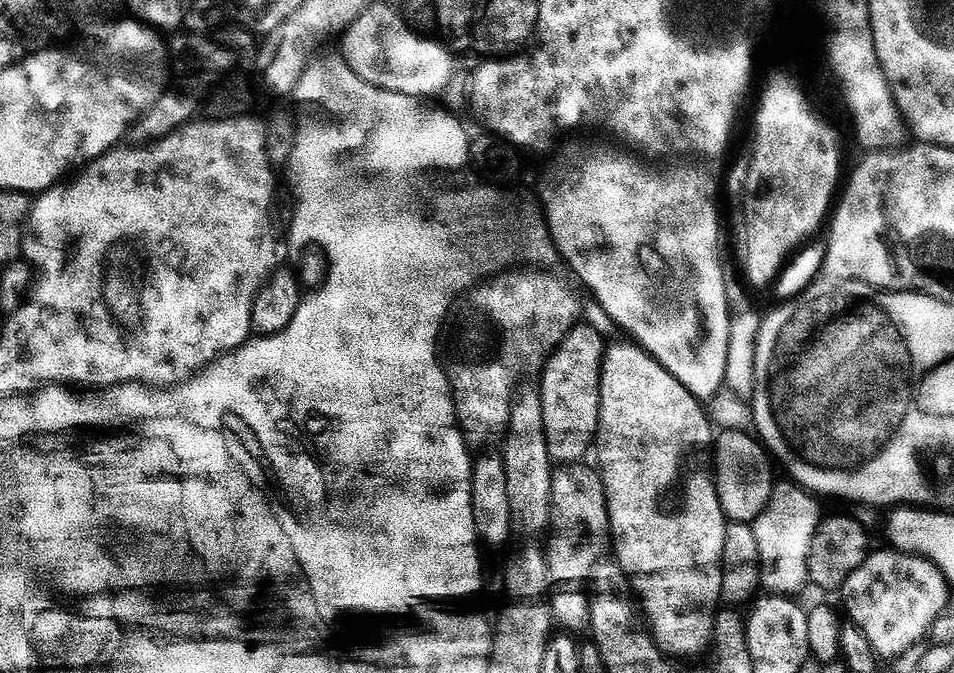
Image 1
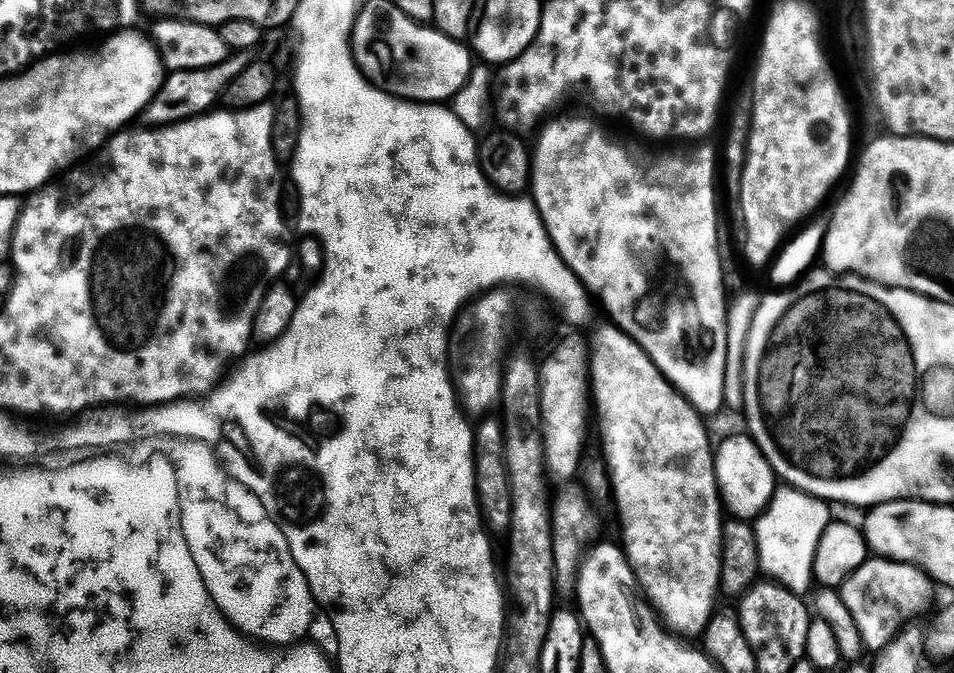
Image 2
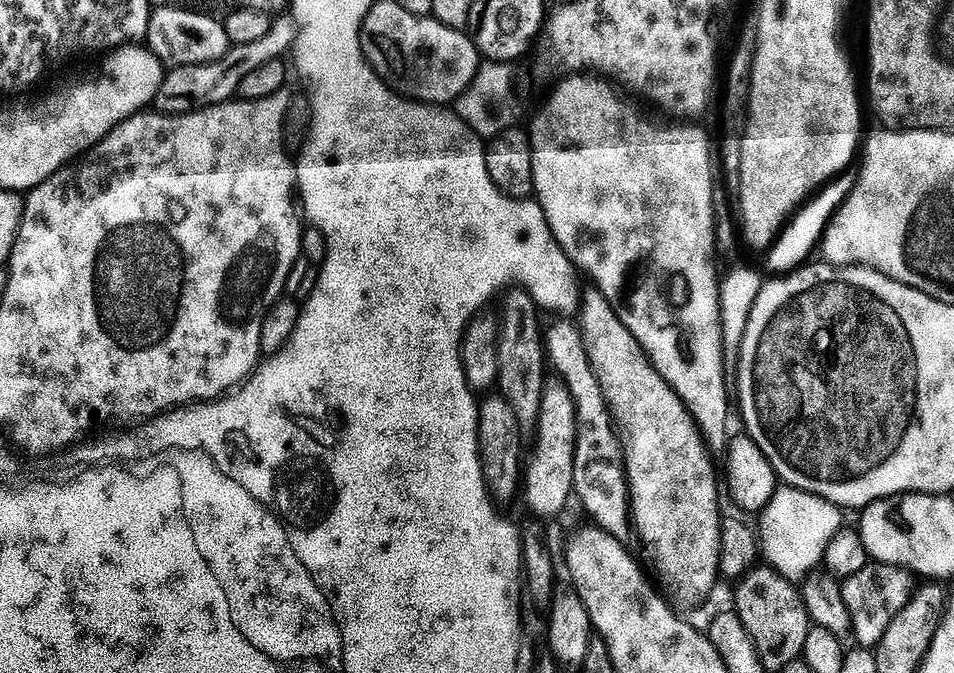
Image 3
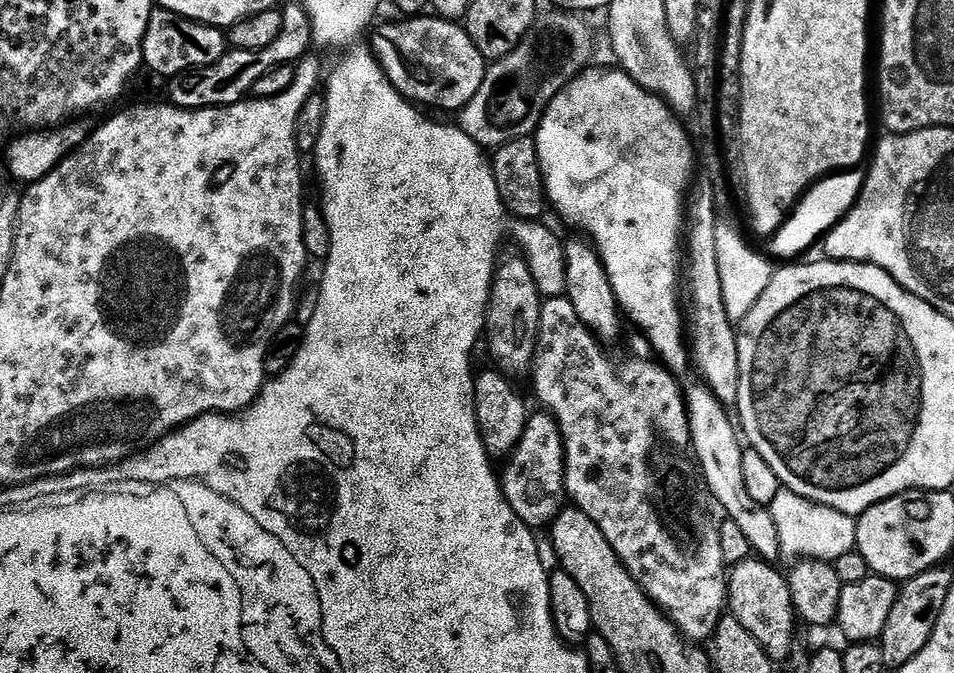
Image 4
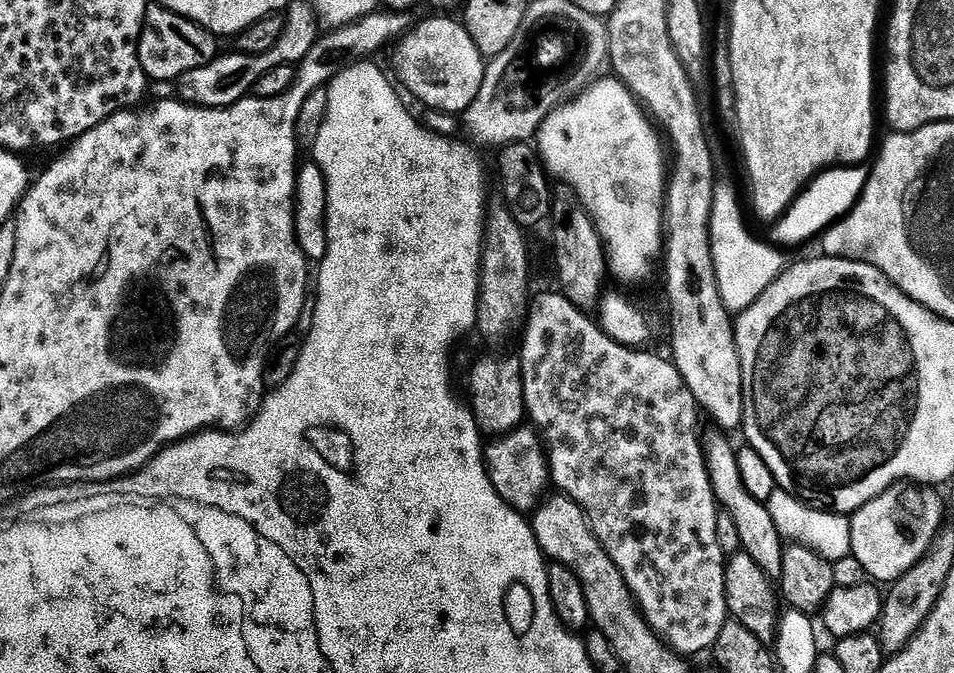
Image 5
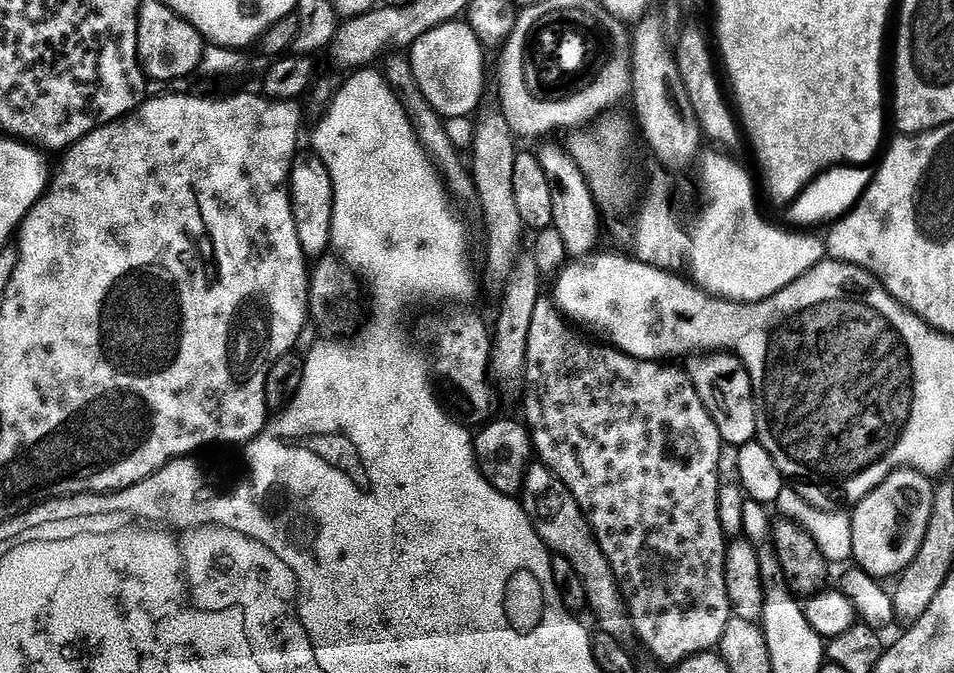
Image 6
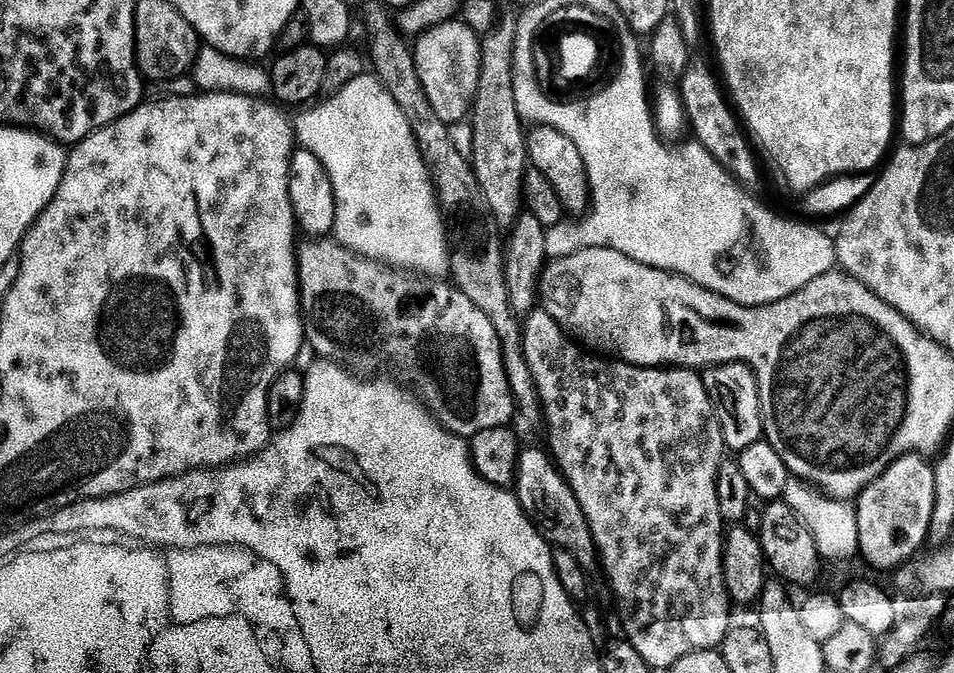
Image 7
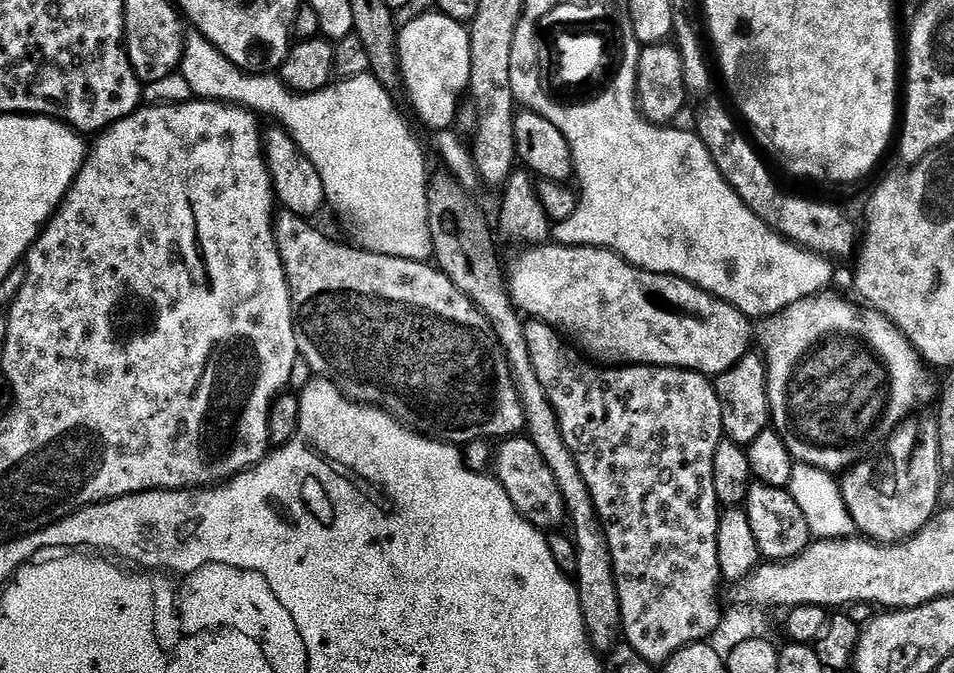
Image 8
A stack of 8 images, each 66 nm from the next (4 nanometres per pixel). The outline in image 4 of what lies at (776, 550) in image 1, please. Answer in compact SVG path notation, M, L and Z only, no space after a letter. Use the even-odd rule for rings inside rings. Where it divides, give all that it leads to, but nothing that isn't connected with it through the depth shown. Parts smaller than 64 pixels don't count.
M787 490L777 494L770 511L774 526L778 526L781 557L823 560L825 556L831 556L835 562L842 554L855 549L857 517L847 516L830 506L816 504Z

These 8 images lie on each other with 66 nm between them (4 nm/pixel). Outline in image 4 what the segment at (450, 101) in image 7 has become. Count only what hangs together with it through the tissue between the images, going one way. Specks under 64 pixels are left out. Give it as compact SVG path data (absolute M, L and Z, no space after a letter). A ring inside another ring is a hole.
M421 14L415 18L400 18L397 24L384 24L376 33L373 31L370 51L376 61L384 67L388 80L398 91L417 105L429 104L432 108L445 108L452 114L459 113L461 108L478 94L478 86L482 86L486 61L484 55L474 46L467 31L459 23L437 18L432 14Z

